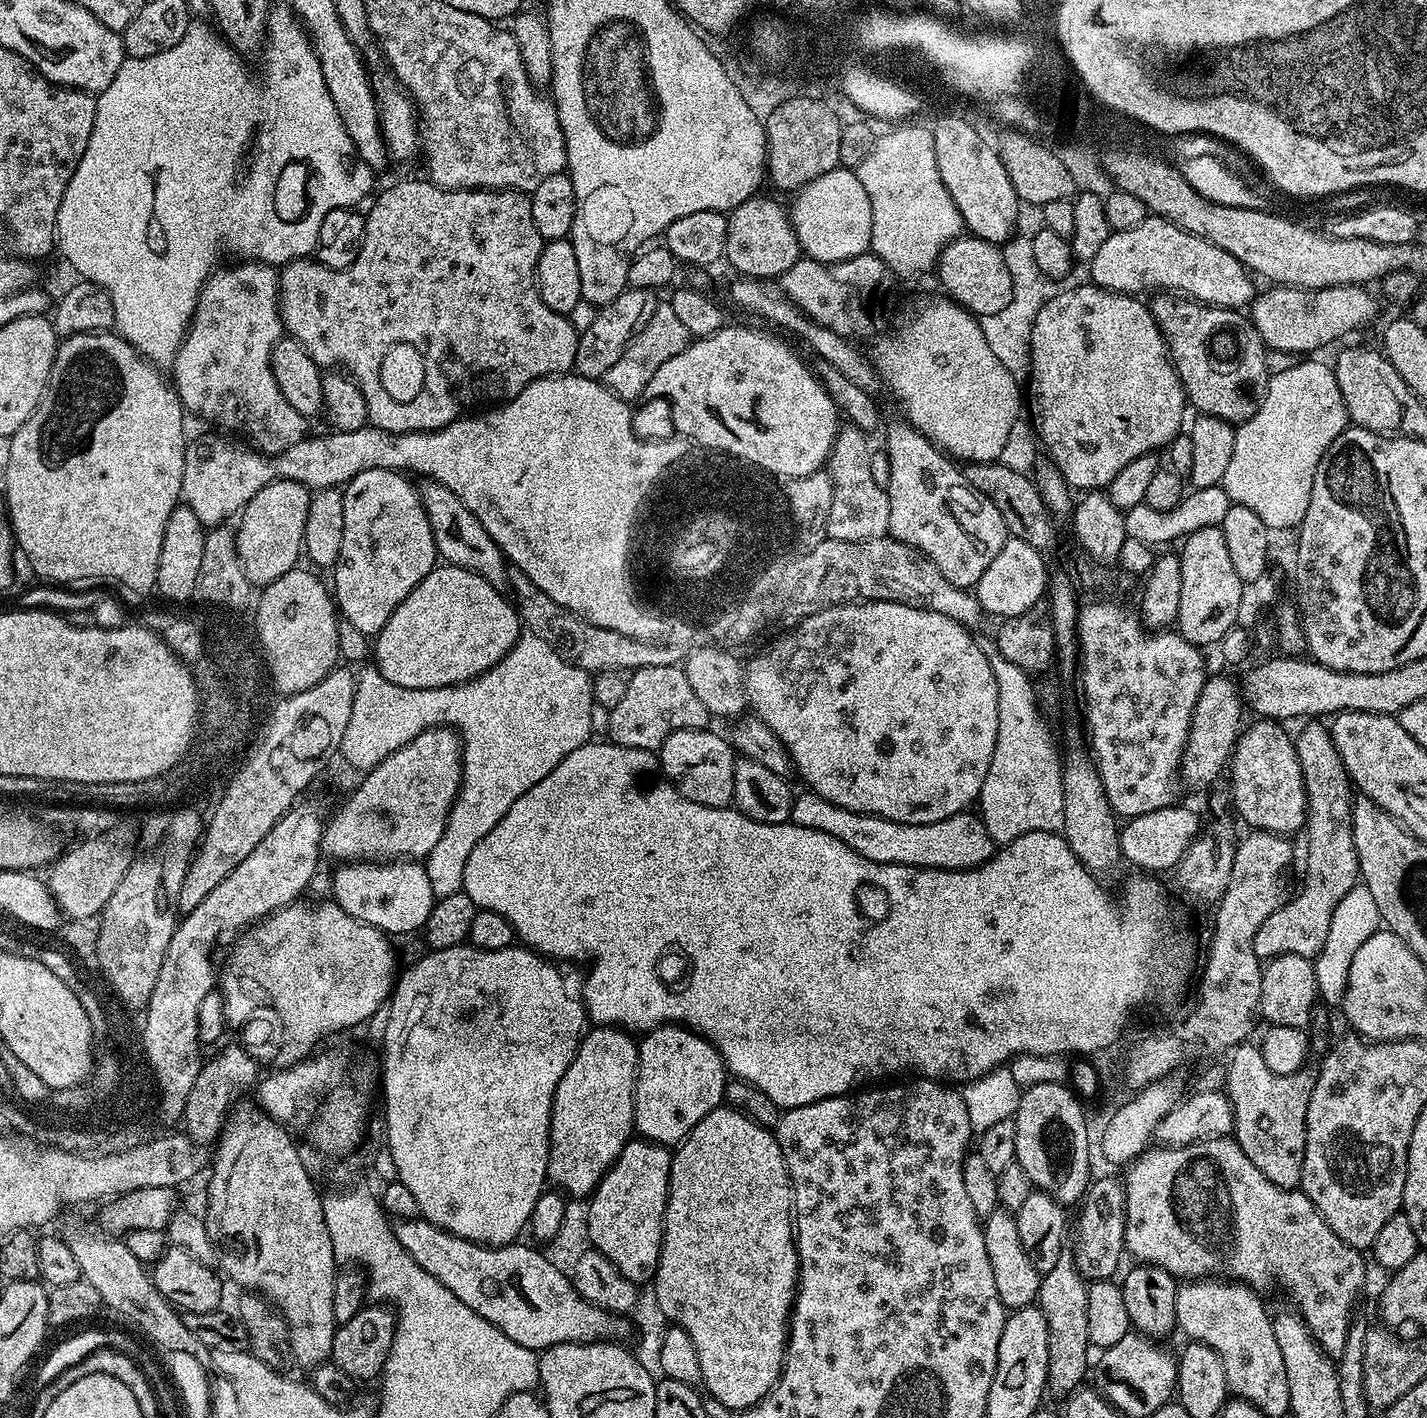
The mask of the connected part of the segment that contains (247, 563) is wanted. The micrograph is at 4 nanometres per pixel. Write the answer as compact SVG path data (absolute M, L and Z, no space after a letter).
M275 480L262 486L239 513L240 525L234 528L238 558L246 578L257 589L263 590L274 578L282 578L282 574L297 567L296 559L301 559L304 547L306 510L310 510L311 497L312 492L298 482Z

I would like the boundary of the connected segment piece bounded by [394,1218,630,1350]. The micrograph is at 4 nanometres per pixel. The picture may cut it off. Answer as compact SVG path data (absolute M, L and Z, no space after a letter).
M423 1218L401 1220L394 1228L402 1248L426 1274L438 1278L454 1298L466 1302L486 1322L498 1326L518 1346L533 1350L559 1344L608 1342L630 1332L623 1315L592 1304L578 1294L569 1273L549 1262L531 1243L485 1246L458 1238Z

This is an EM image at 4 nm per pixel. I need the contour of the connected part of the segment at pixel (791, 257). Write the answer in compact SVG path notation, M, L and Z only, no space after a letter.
M764 195L751 196L727 213L724 260L741 277L771 281L786 274L794 262L801 260L802 253L789 209Z

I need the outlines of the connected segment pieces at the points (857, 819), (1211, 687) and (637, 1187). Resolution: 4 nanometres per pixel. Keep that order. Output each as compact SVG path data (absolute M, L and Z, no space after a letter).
M804 790L801 796L799 793L793 799L791 823L806 826L810 830L822 830L822 834L830 834L838 838L838 842L846 842L846 846L862 854L862 858L870 858L870 862L879 864L880 832L884 832L884 864L897 864L900 848L908 844L908 840L900 840L900 836L916 832L916 836L912 836L912 860L920 860L917 868L932 868L932 860L940 860L940 868L948 864L960 864L960 860L952 860L952 856L960 856L960 852L972 852L972 856L976 856L976 848L980 848L980 844L988 844L988 840L980 840L980 832L985 832L987 828L981 817L972 810L942 818L933 824L903 824L890 822L881 816L867 816L865 812L851 812L811 790Z
M1209 675L1205 679L1202 694L1198 694L1198 702L1194 706L1188 741L1178 765L1179 779L1185 785L1188 783L1200 788L1203 784L1212 784L1219 778L1220 771L1229 767L1232 752L1236 749L1236 739L1242 731L1240 704L1242 708L1242 688L1237 681L1235 684L1228 676Z
M643 1138L629 1139L586 1204L589 1245L610 1258L620 1273L637 1286L647 1285L658 1270L671 1169L672 1152L665 1145Z

